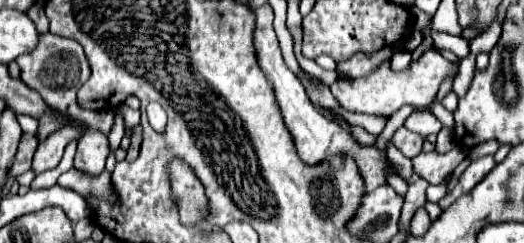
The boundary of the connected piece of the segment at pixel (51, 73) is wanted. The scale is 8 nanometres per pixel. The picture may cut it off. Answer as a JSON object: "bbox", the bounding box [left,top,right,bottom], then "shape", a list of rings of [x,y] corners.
{"bbox":[16,33,112,133],"shape":[[[40,33],[40,43],[28,55],[20,55],[20,59],[16,59],[16,61],[20,65],[20,79],[30,89],[38,91],[42,95],[42,99],[48,101],[50,107],[56,107],[56,109],[72,115],[72,119],[84,119],[88,123],[88,127],[110,133],[112,127],[108,127],[108,111],[86,111],[86,109],[78,107],[78,103],[76,103],[78,89],[90,77],[90,65],[86,61],[86,55],[84,55],[80,43],[76,43],[74,39],[68,39],[68,37],[54,35],[54,33]]]}

